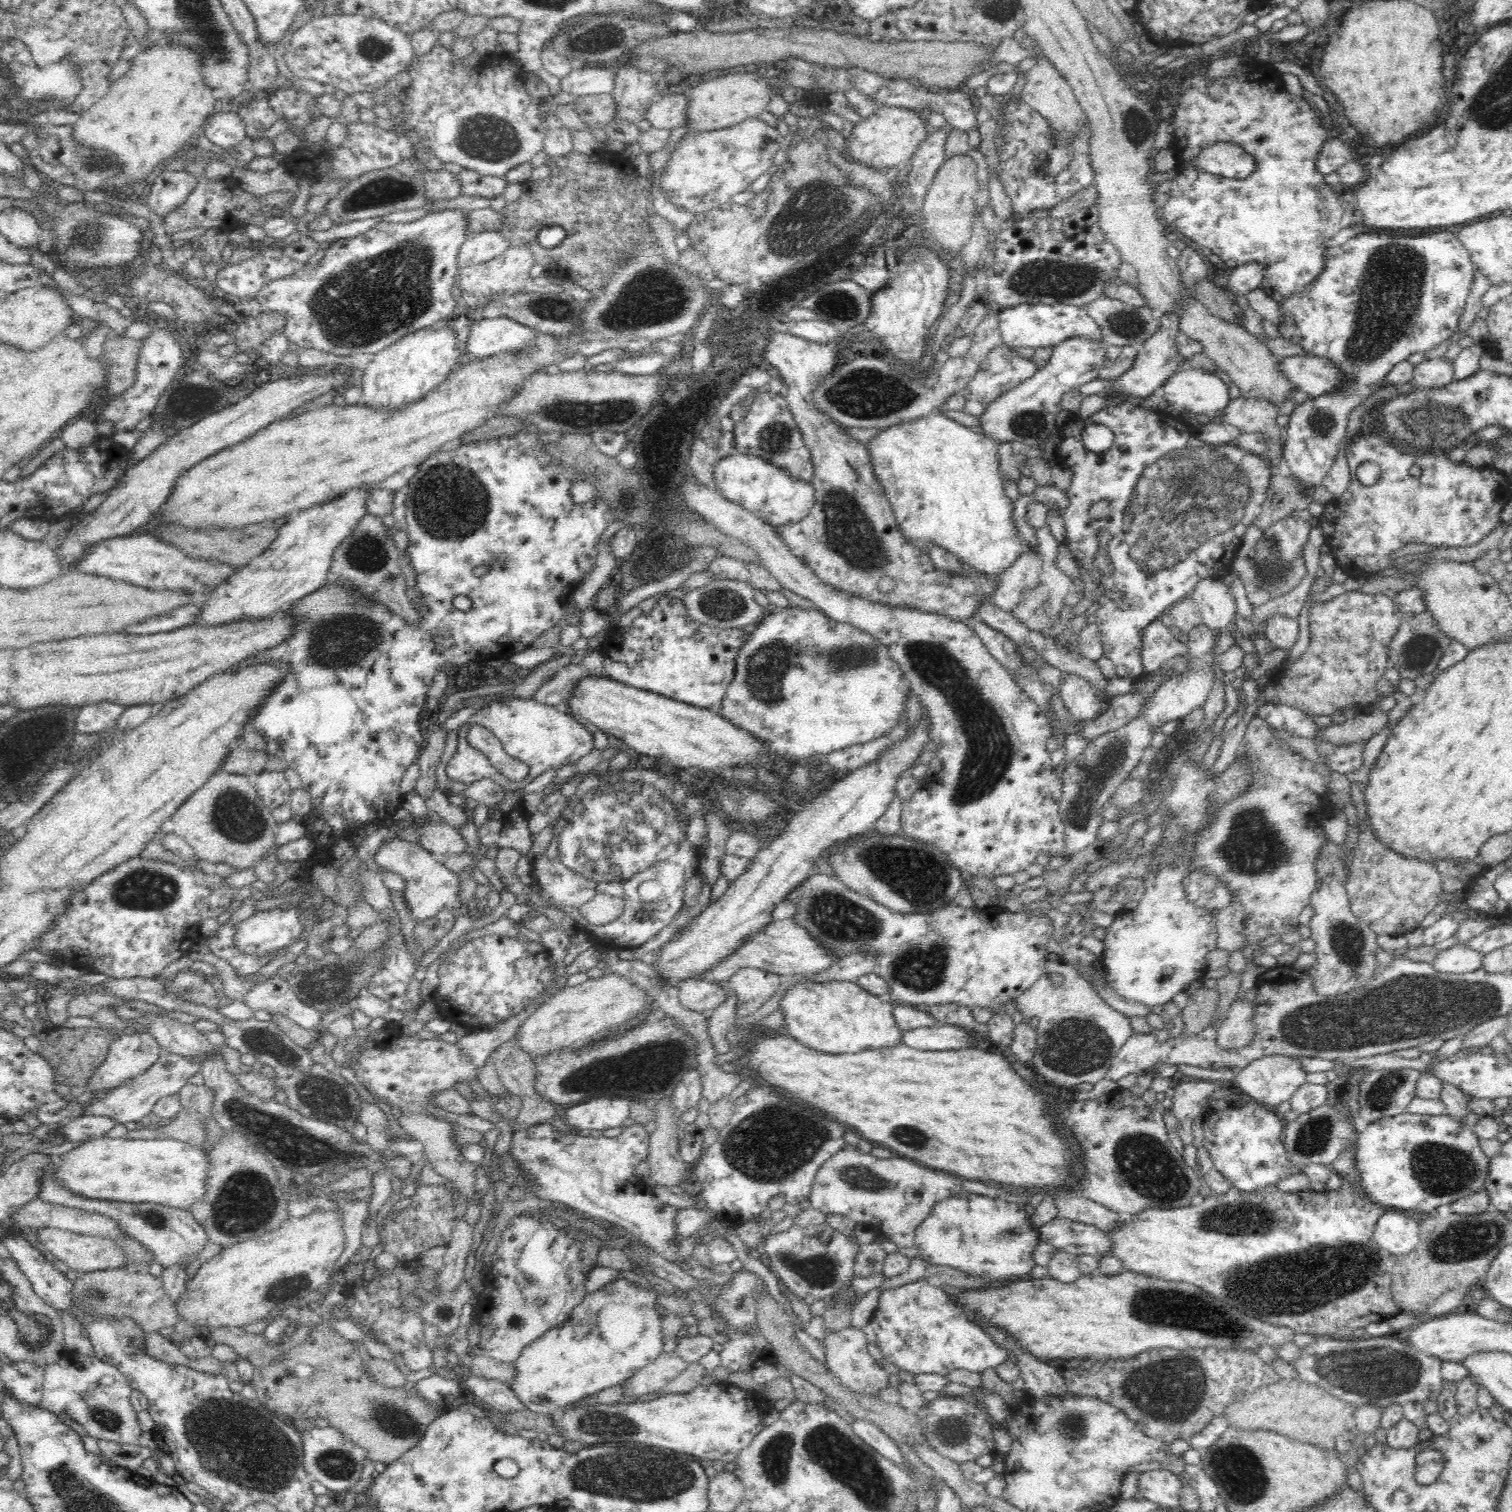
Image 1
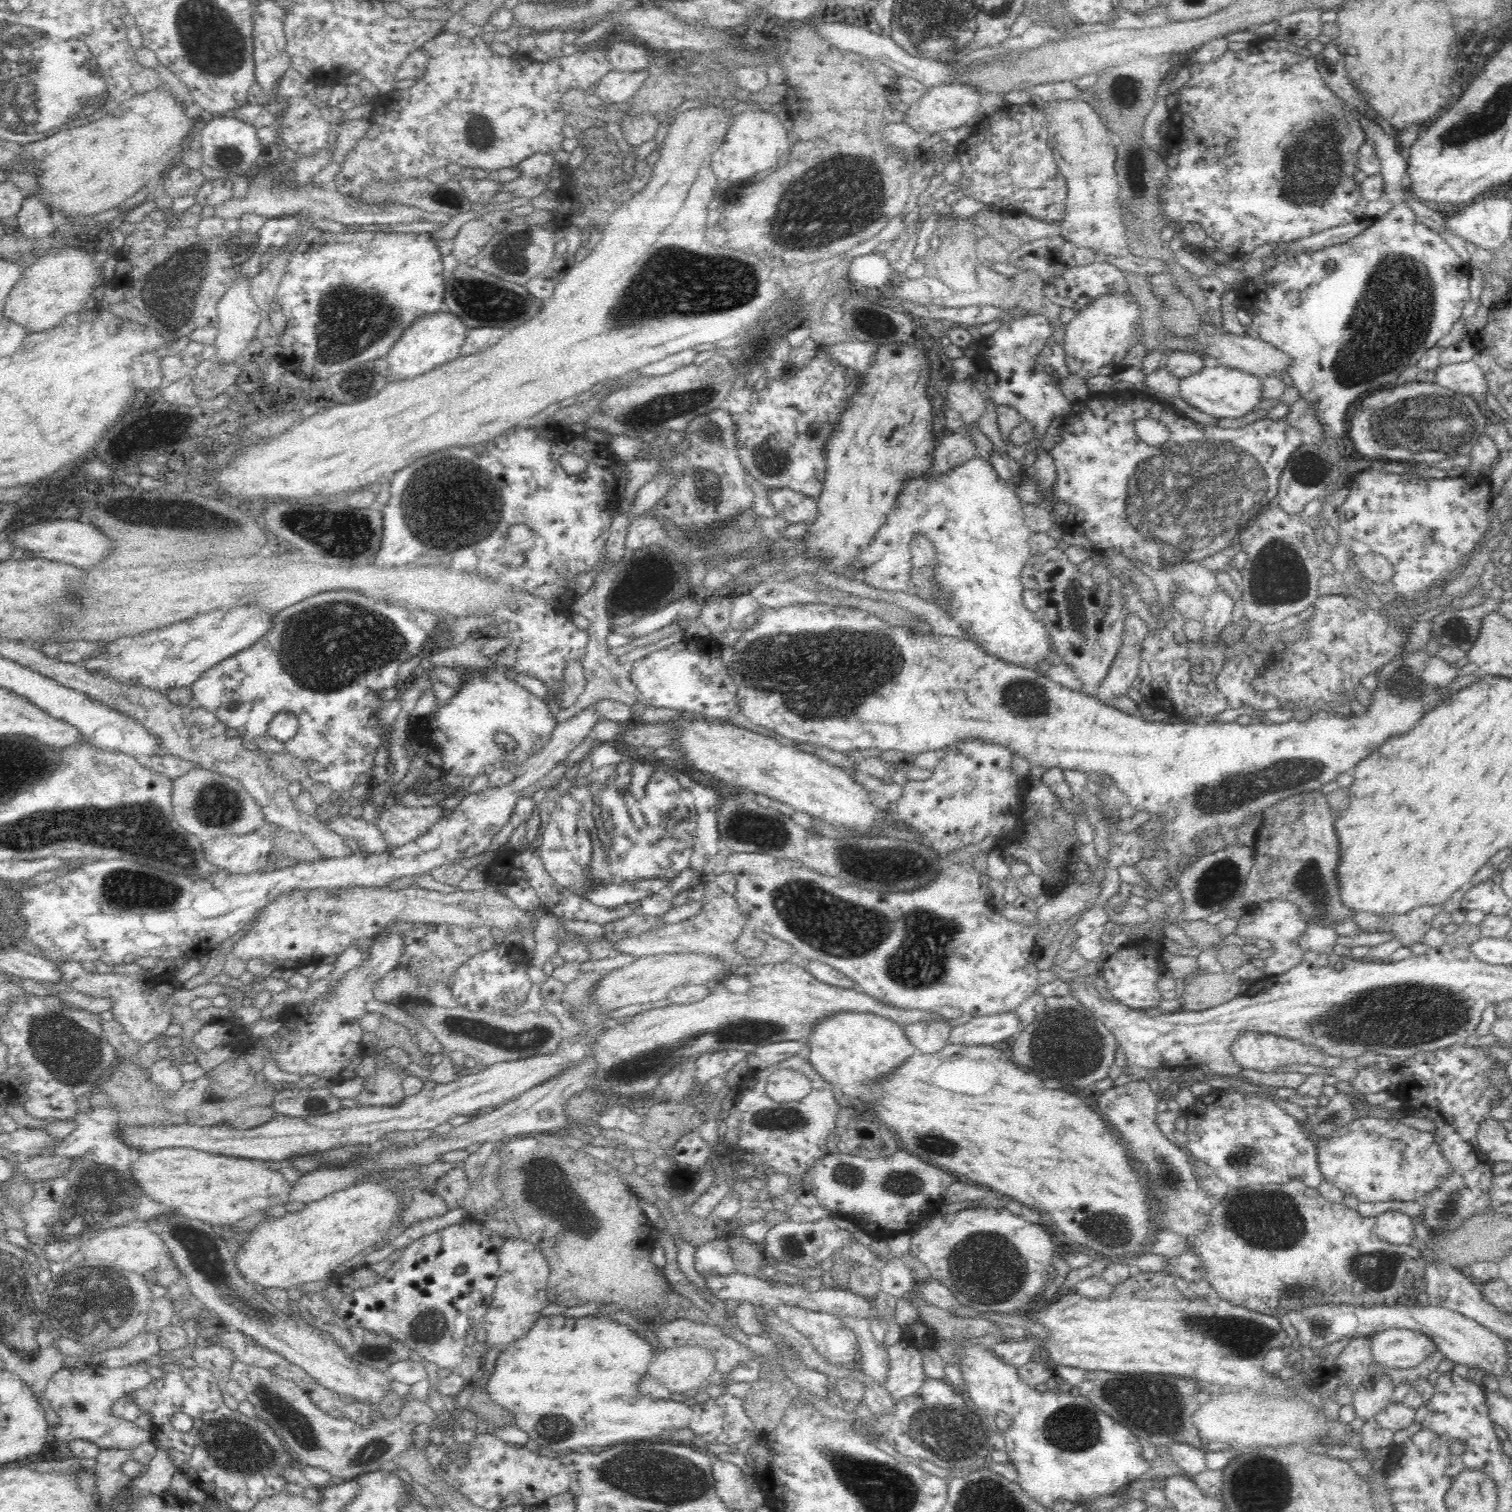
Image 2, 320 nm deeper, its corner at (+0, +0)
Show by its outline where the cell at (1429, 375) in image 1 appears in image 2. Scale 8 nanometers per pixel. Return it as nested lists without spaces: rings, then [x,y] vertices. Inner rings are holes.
[[[1472,359],[1457,364],[1441,365],[1436,370],[1435,383],[1451,393],[1460,392],[1481,402],[1484,402],[1489,390],[1483,371]]]

